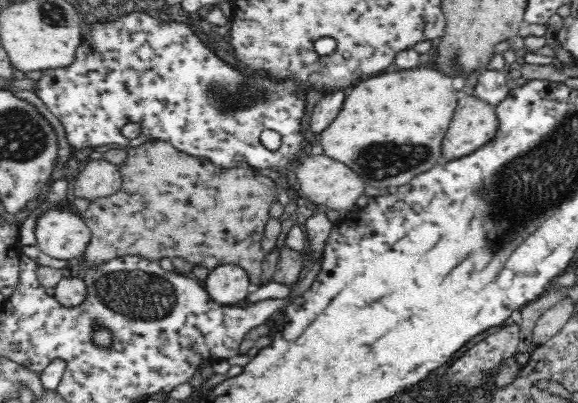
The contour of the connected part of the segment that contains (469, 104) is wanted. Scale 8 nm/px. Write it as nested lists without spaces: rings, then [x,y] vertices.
[[[472,95],[458,101],[456,114],[442,140],[442,156],[456,160],[468,156],[493,140],[498,132],[495,106]]]

